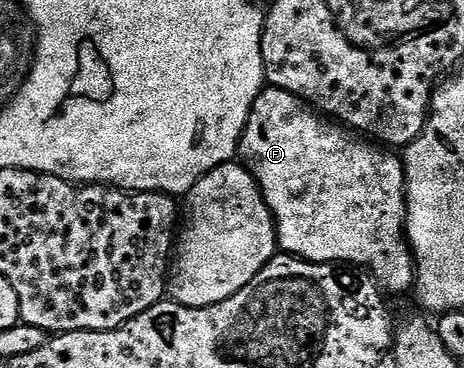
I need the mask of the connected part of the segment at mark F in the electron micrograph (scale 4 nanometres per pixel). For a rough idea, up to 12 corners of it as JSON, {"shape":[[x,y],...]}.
{"shape":[[262,88],[239,156],[282,253],[415,284],[405,165]]}

